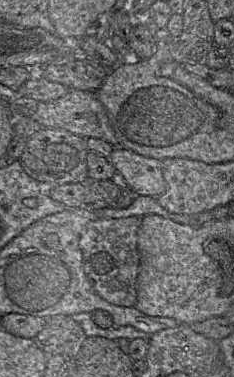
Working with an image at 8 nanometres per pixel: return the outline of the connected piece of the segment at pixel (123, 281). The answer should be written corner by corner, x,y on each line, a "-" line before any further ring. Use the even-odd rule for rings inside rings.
133,216
91,221
79,239
85,274
96,293
113,305
134,307
136,303
136,279
140,263
138,231
141,219

